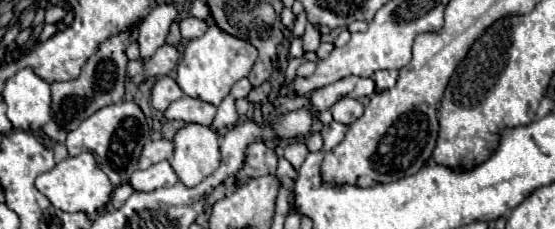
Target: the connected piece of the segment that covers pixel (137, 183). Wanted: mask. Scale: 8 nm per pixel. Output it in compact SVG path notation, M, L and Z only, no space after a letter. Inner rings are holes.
M167 160L159 162L159 164L153 164L151 168L147 170L135 170L133 176L131 176L131 186L133 190L139 190L139 192L151 192L151 190L157 190L157 188L165 188L165 186L173 186L177 182L177 174L173 172L171 164Z

